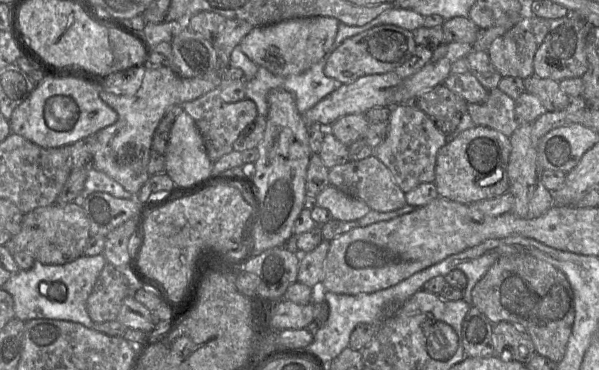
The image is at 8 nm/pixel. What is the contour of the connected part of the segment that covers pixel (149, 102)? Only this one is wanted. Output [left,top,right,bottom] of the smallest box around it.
[91,66,223,196]

